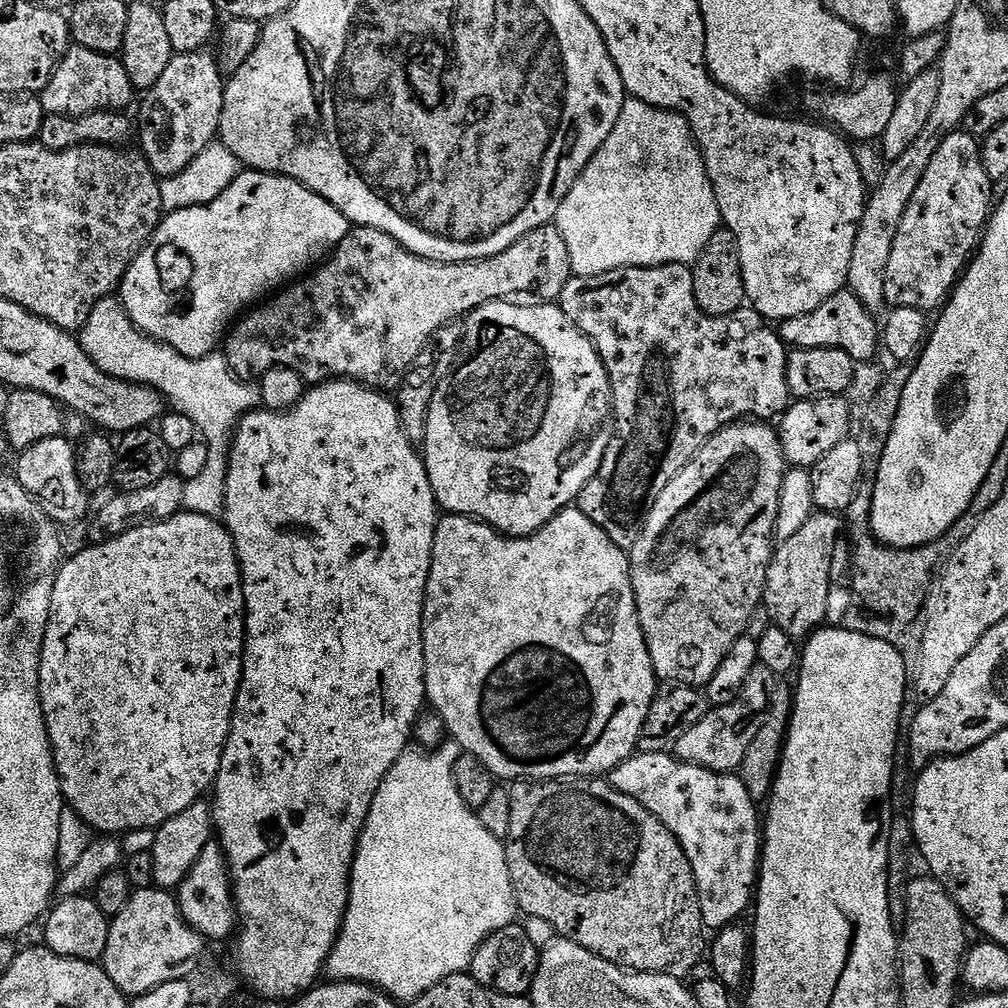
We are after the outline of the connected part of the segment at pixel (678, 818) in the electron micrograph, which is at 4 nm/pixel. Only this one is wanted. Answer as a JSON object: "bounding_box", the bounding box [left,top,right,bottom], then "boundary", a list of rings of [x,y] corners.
{"bounding_box":[606,752,762,930],"boundary":[[[640,752],[639,754],[634,754],[626,762],[622,762],[614,771],[607,773],[606,780],[614,790],[618,790],[630,798],[634,798],[647,812],[657,816],[668,827],[670,834],[674,834],[674,838],[682,846],[682,850],[686,854],[686,858],[690,862],[692,873],[694,874],[694,882],[698,890],[698,902],[702,910],[705,929],[712,930],[714,928],[713,930],[721,930],[728,925],[735,925],[740,920],[739,916],[747,908],[749,911],[750,905],[753,903],[754,889],[758,884],[758,865],[762,859],[762,816],[761,813],[760,816],[756,813],[758,804],[755,800],[752,800],[749,791],[746,790],[746,786],[741,782],[739,775],[730,772],[711,772],[693,764],[685,764],[683,760],[677,760],[675,755],[668,752]]]}

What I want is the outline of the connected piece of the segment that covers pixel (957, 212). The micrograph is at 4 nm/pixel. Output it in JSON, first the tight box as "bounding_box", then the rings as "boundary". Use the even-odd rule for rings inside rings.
{"bounding_box":[885,130,993,314],"boundary":[[[965,130],[951,132],[942,146],[938,146],[938,154],[930,158],[930,166],[926,166],[926,174],[922,174],[922,182],[918,182],[918,190],[914,190],[914,198],[910,198],[910,206],[906,206],[906,214],[902,214],[902,226],[898,226],[898,238],[894,238],[894,250],[886,266],[885,305],[913,308],[928,314],[931,308],[939,309],[947,301],[970,257],[977,251],[978,241],[990,219],[988,195],[992,188],[993,181],[984,169],[981,141]]]}

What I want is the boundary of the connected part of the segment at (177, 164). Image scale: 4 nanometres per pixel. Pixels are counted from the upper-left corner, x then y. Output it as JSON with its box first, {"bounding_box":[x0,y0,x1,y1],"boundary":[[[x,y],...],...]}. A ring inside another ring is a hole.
{"bounding_box":[138,50,226,178],"boundary":[[[208,50],[198,52],[181,52],[173,55],[172,60],[162,73],[162,78],[146,92],[140,104],[140,124],[138,120],[139,151],[148,161],[157,177],[167,178],[186,170],[198,154],[201,154],[217,139],[224,105],[226,76],[220,71],[217,57]]]}

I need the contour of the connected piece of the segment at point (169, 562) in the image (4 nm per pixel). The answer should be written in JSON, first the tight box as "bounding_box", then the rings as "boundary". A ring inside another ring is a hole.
{"bounding_box":[40,510,246,833],"boundary":[[[187,510],[177,512],[169,520],[144,522],[139,526],[129,527],[128,531],[120,536],[113,536],[103,542],[93,543],[91,546],[93,548],[84,548],[77,556],[69,555],[59,565],[52,581],[52,613],[48,619],[44,645],[40,651],[40,701],[44,711],[44,721],[48,727],[48,737],[52,743],[52,757],[56,763],[56,773],[60,776],[60,790],[64,793],[67,807],[73,808],[97,833],[140,832],[143,828],[155,830],[170,818],[174,818],[174,814],[182,814],[182,810],[186,810],[186,806],[197,803],[203,797],[200,795],[207,788],[209,791],[216,782],[224,747],[232,729],[232,712],[236,709],[236,696],[240,693],[240,677],[244,675],[244,618],[246,613],[244,611],[244,579],[240,576],[240,560],[236,556],[236,547],[231,534],[219,519]]]}

